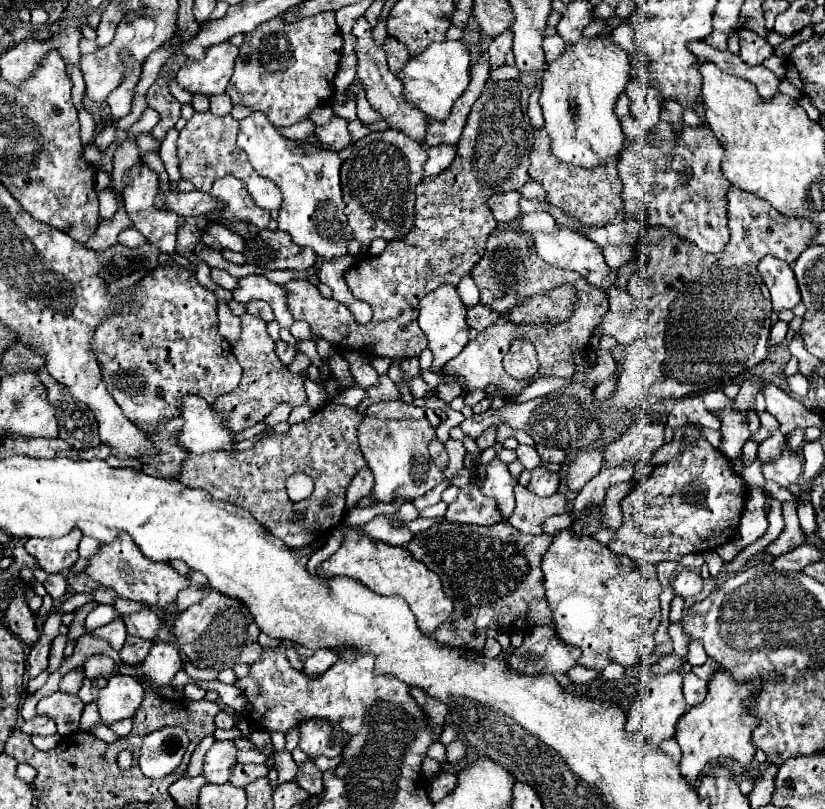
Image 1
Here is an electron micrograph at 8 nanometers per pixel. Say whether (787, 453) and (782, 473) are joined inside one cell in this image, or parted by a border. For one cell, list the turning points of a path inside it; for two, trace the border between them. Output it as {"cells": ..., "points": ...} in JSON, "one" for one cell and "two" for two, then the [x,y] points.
{"cells":"one","points":[[783,464]]}

